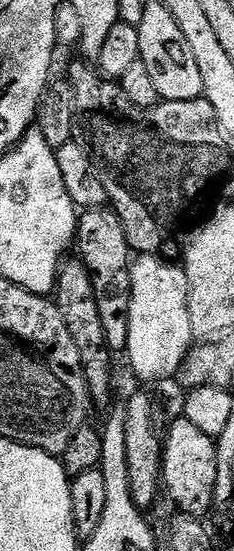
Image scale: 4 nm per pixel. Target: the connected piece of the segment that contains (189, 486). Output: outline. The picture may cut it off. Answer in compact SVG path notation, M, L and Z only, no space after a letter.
M177 417L166 427L164 439L164 469L162 487L172 498L175 510L182 515L203 520L208 510L213 510L216 501L216 482L218 481L218 453L216 440L192 424L189 419Z

